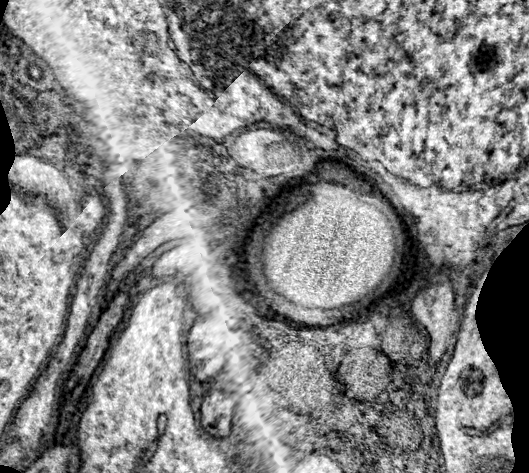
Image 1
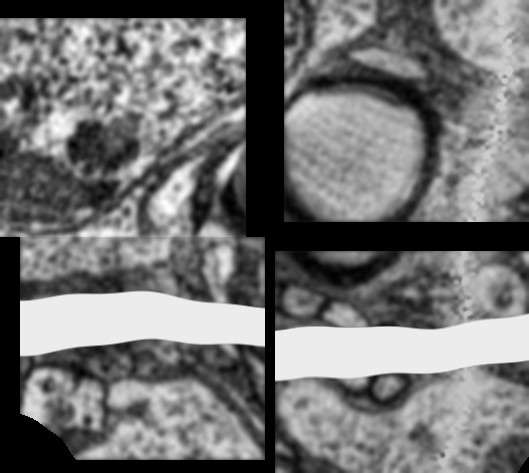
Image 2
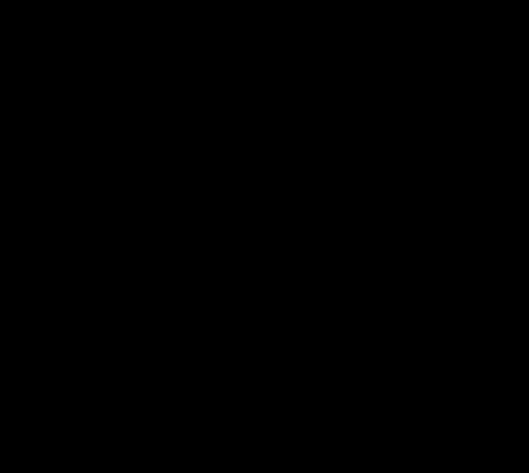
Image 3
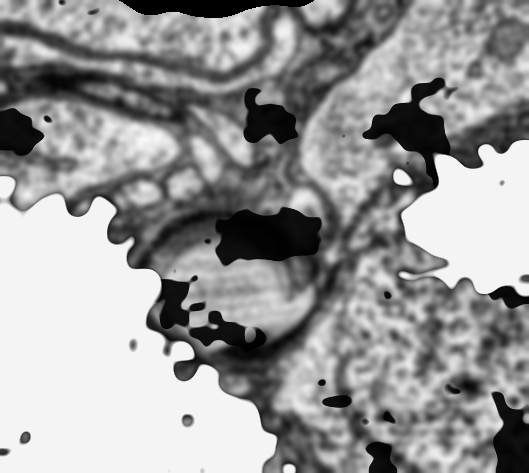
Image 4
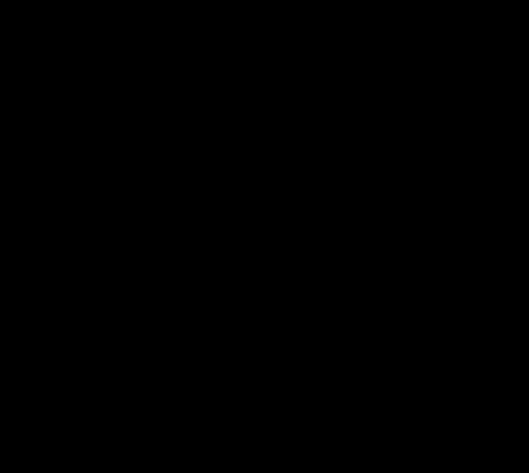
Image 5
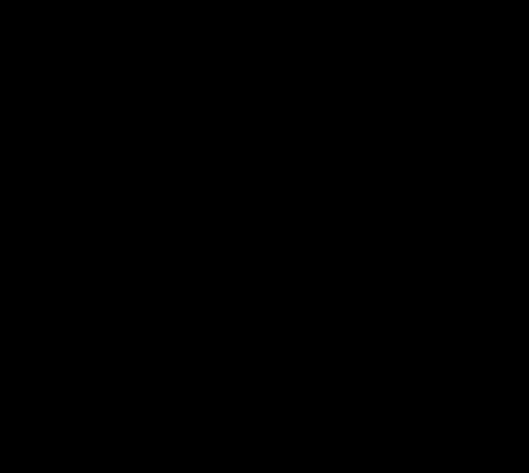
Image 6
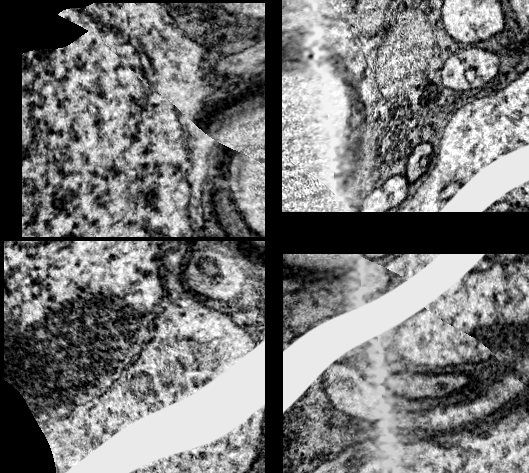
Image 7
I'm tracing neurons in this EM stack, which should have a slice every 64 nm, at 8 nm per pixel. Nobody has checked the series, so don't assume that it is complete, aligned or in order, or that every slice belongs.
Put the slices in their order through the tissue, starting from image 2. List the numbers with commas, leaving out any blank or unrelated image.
2, 7, 4, 1

